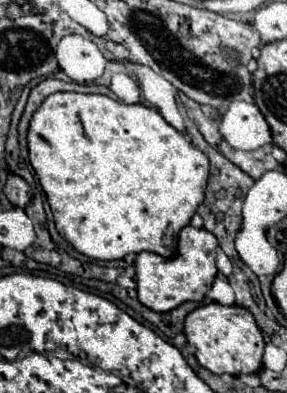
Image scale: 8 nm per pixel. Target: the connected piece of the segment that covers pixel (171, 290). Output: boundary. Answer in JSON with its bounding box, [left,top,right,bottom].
[135,225,217,313]

